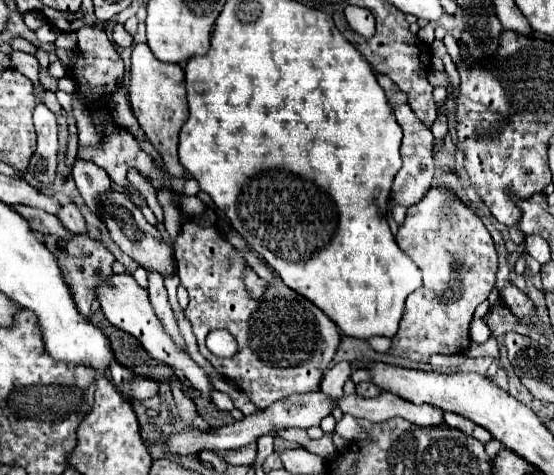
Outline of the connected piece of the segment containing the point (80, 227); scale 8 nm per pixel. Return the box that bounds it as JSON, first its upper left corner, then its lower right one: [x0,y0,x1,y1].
[57,203,87,233]

